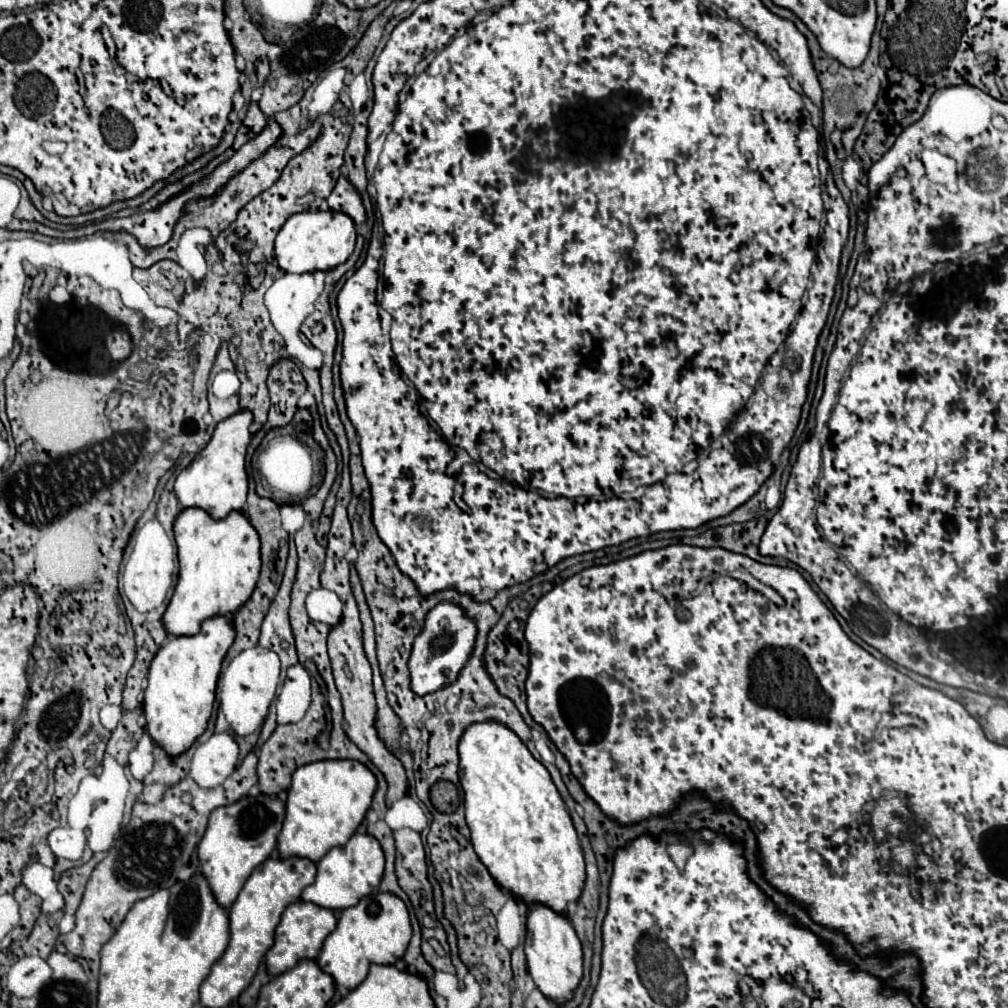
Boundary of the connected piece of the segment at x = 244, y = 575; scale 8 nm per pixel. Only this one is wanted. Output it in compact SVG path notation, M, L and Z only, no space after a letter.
M184 509L174 523L178 545L178 583L162 615L162 625L170 635L196 635L204 619L236 613L252 595L260 575L260 539L250 521L240 511L226 519L212 521L206 511Z

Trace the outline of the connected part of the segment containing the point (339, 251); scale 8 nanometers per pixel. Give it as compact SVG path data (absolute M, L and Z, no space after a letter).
M304 211L292 215L276 235L274 253L282 271L286 273L312 273L328 271L344 263L356 243L356 227L348 215L336 211Z

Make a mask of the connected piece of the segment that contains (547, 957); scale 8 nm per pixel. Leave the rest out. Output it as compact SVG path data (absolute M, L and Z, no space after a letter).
M530 903L526 917L526 961L528 971L536 983L536 987L554 999L554 1003L562 1003L562 999L570 999L574 989L582 977L582 947L580 939L570 923L570 919L562 913L556 913L544 903Z

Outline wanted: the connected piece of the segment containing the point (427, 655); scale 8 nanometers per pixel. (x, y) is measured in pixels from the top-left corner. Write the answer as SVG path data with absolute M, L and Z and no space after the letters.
M438 603L434 609L430 609L424 619L422 631L416 635L412 643L412 653L408 661L410 689L418 697L424 697L428 693L444 689L446 685L452 685L474 651L476 635L478 635L478 627L474 619L466 617L466 613L458 605Z

